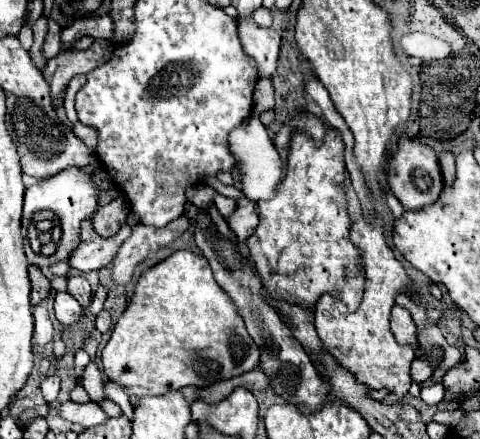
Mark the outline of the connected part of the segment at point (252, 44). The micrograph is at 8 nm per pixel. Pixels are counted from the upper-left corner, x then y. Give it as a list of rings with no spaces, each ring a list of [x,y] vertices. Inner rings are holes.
[[[251,16],[239,18],[239,38],[243,50],[259,64],[259,76],[273,76],[277,68],[281,34],[273,28],[261,28]]]

